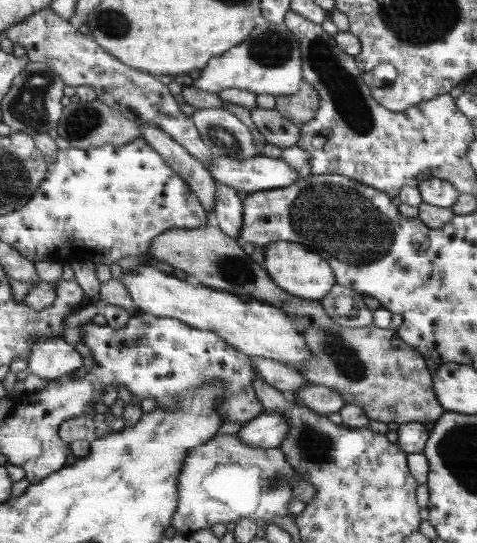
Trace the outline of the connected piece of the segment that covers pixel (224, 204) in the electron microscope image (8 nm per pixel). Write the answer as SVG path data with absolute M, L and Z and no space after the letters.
M215 180L217 189L213 223L225 234L239 238L243 227L243 202L237 195L237 190Z

